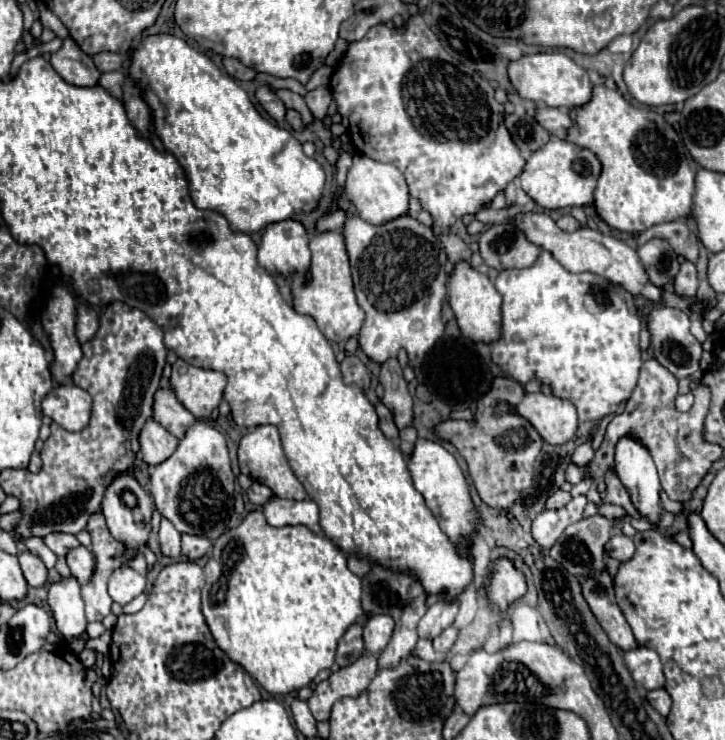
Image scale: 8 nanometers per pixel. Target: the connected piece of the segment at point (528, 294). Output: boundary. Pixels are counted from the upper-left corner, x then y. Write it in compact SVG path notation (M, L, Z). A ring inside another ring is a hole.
M541 252L529 268L501 270L495 280L495 288L503 296L501 336L487 346L491 350L491 360L505 374L513 376L521 384L531 378L541 384L549 384L557 398L573 402L579 412L579 420L605 418L631 396L641 368L641 322L635 314L633 298L621 286L615 286L591 272L567 272L549 252Z

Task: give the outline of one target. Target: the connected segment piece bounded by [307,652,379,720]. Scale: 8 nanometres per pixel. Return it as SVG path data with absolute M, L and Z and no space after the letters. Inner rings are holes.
M365 652L353 664L339 668L325 682L317 684L315 694L307 700L315 720L327 720L335 700L343 696L359 696L369 686L377 670L379 670L377 656Z

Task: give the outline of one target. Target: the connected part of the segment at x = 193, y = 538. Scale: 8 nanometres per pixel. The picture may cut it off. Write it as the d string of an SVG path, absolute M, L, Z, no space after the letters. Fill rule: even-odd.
M183 534L183 554L189 560L197 560L197 558L205 556L209 548L211 548L211 540L209 538L197 536L197 534Z

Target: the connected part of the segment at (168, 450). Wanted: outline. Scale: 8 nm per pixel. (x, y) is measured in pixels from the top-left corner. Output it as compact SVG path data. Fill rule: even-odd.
M149 418L139 434L139 444L141 444L139 456L149 466L153 466L159 464L161 460L167 460L173 454L173 448L177 448L177 438L167 428Z

